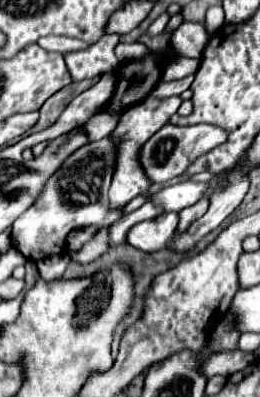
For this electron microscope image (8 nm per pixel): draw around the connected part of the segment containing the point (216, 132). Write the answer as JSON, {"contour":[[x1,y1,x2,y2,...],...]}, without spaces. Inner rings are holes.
{"contour":[[166,124,162,126,162,130,158,130,146,144,142,150,142,166,146,170,146,174,152,178,152,182,168,182,172,178,182,176,188,166,202,154,206,154,208,150,216,148,218,144,226,142,226,134,224,130,212,126,212,124,194,124,194,126,174,126,174,124]]}

